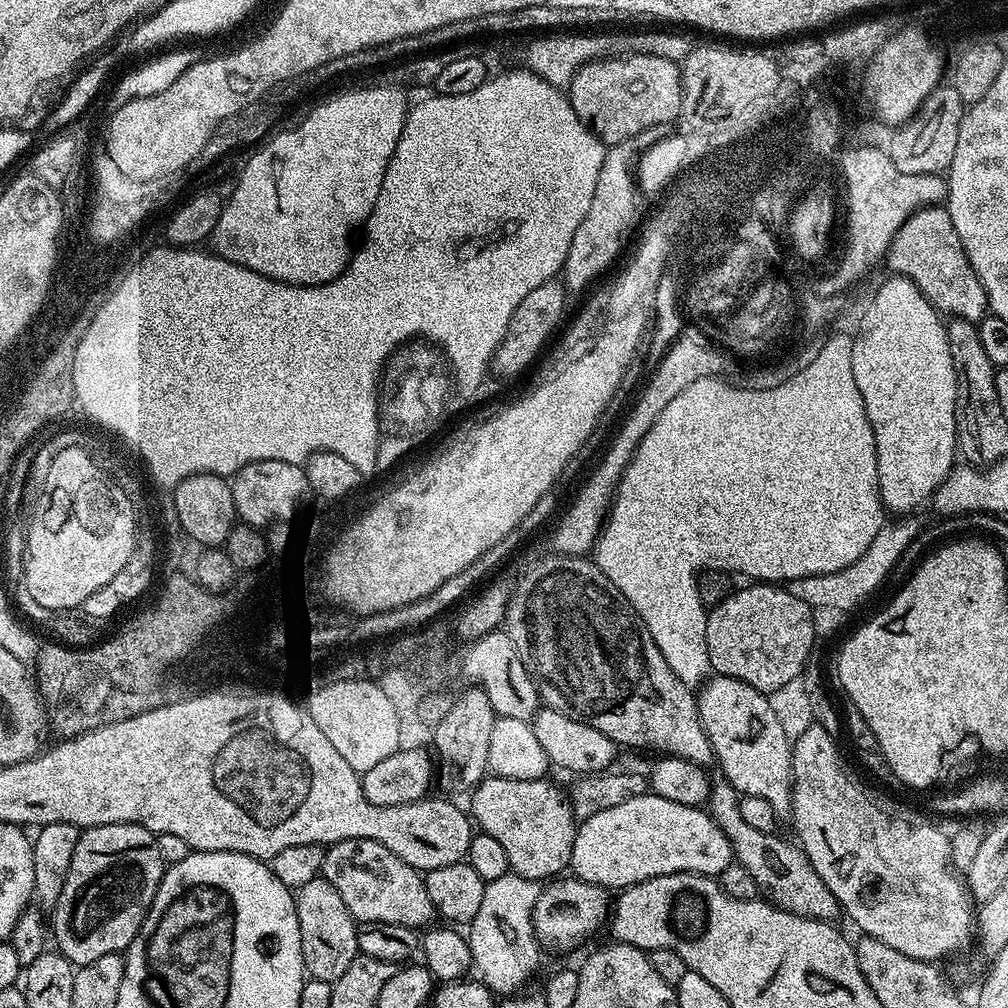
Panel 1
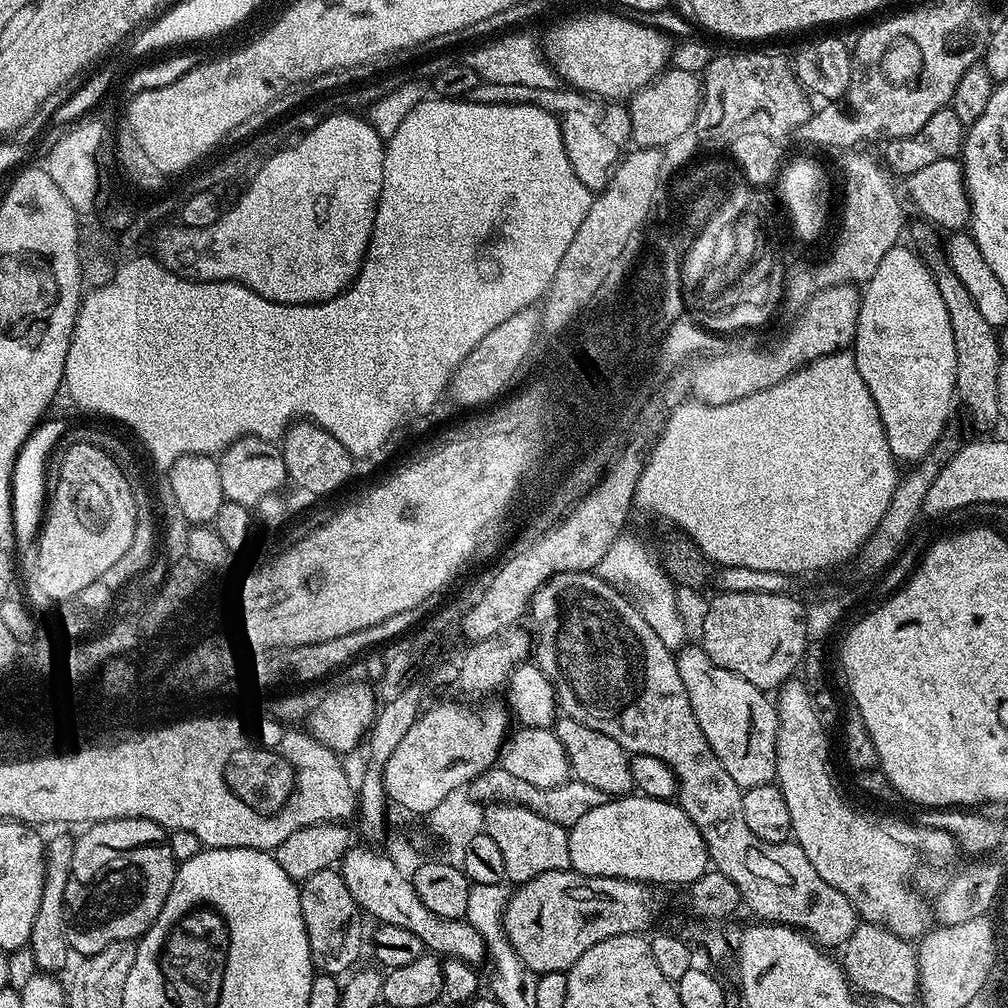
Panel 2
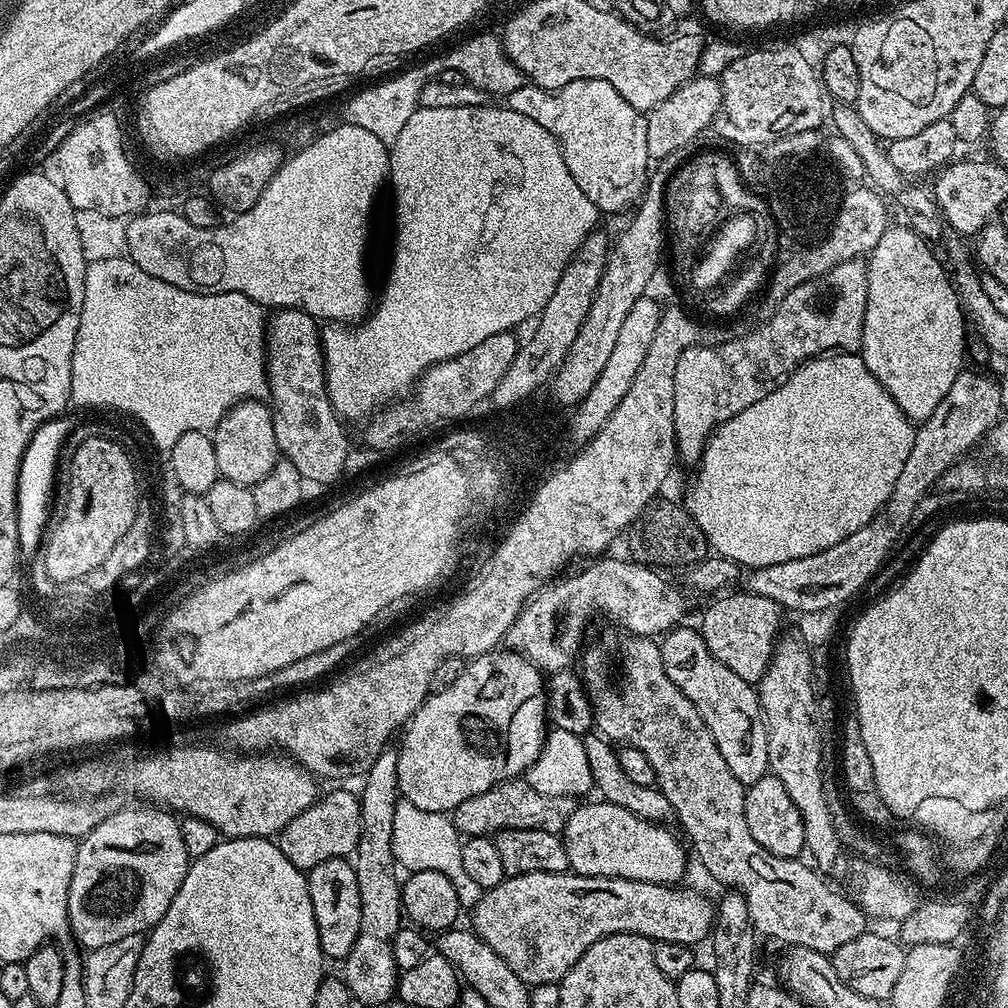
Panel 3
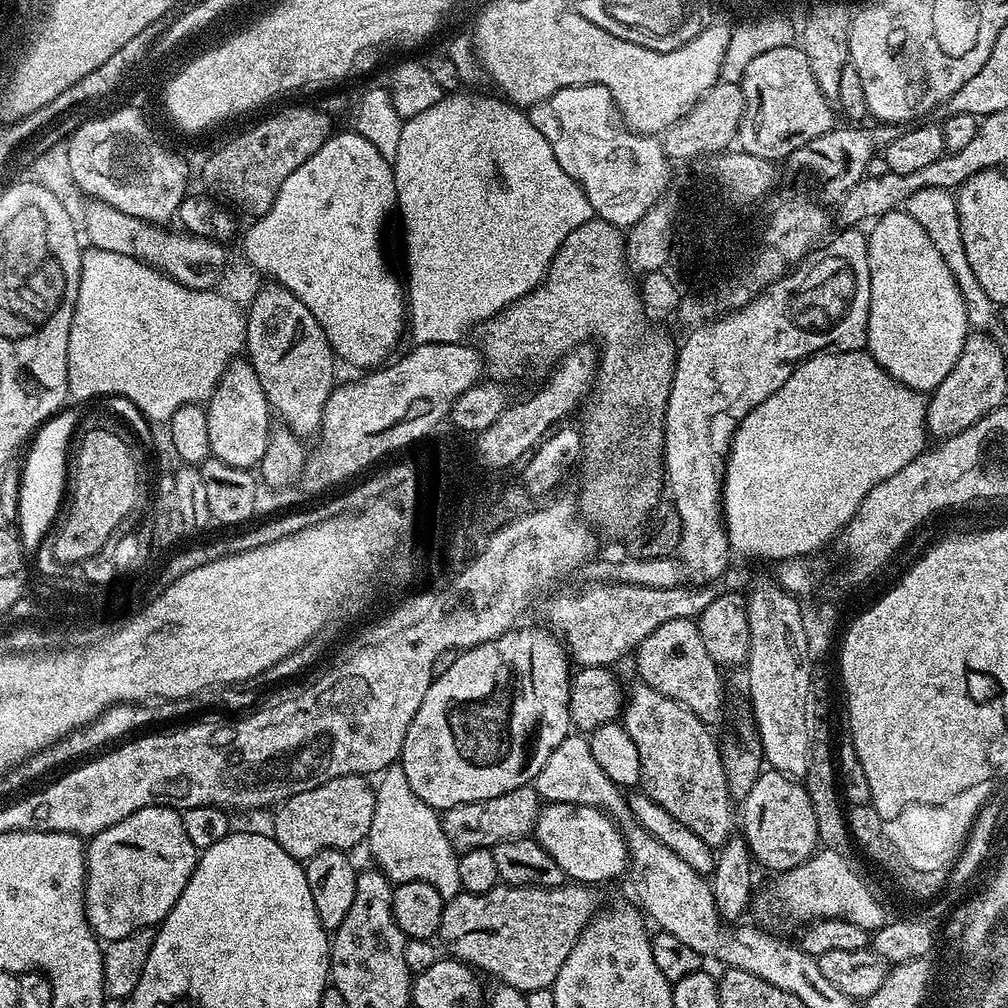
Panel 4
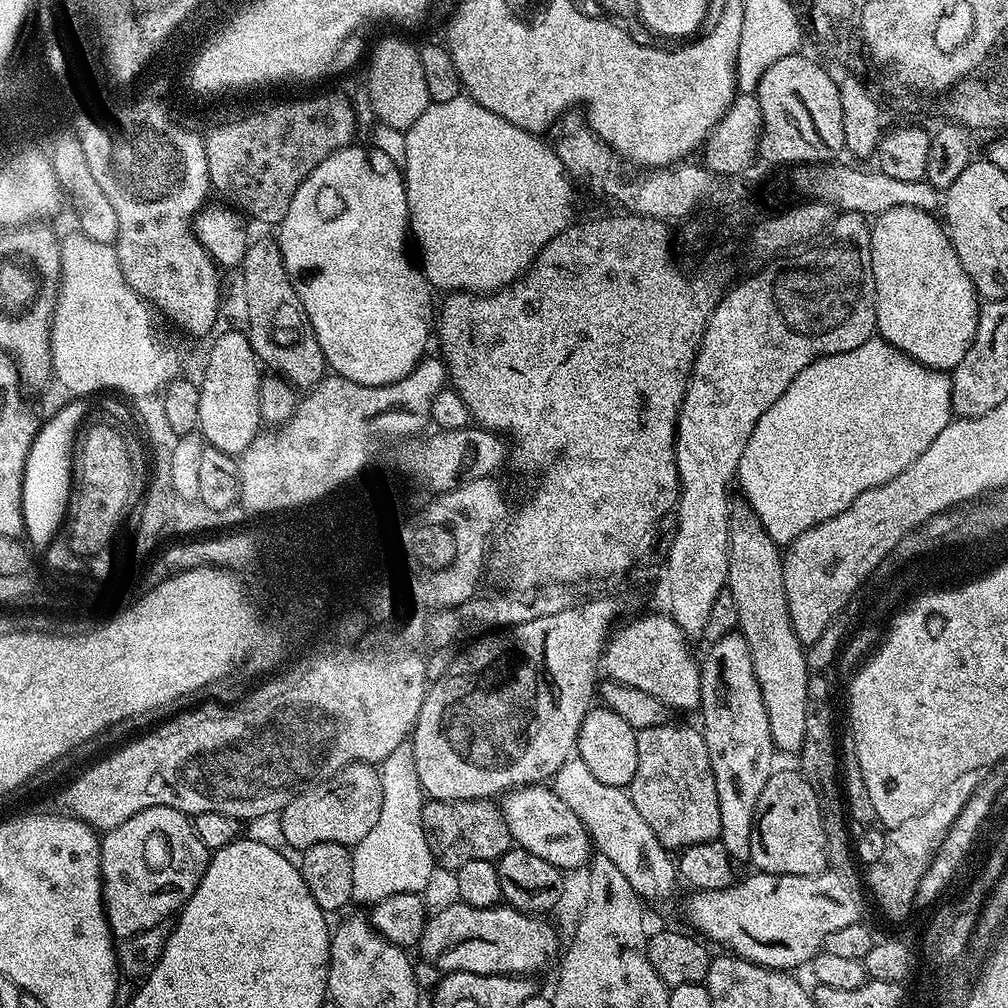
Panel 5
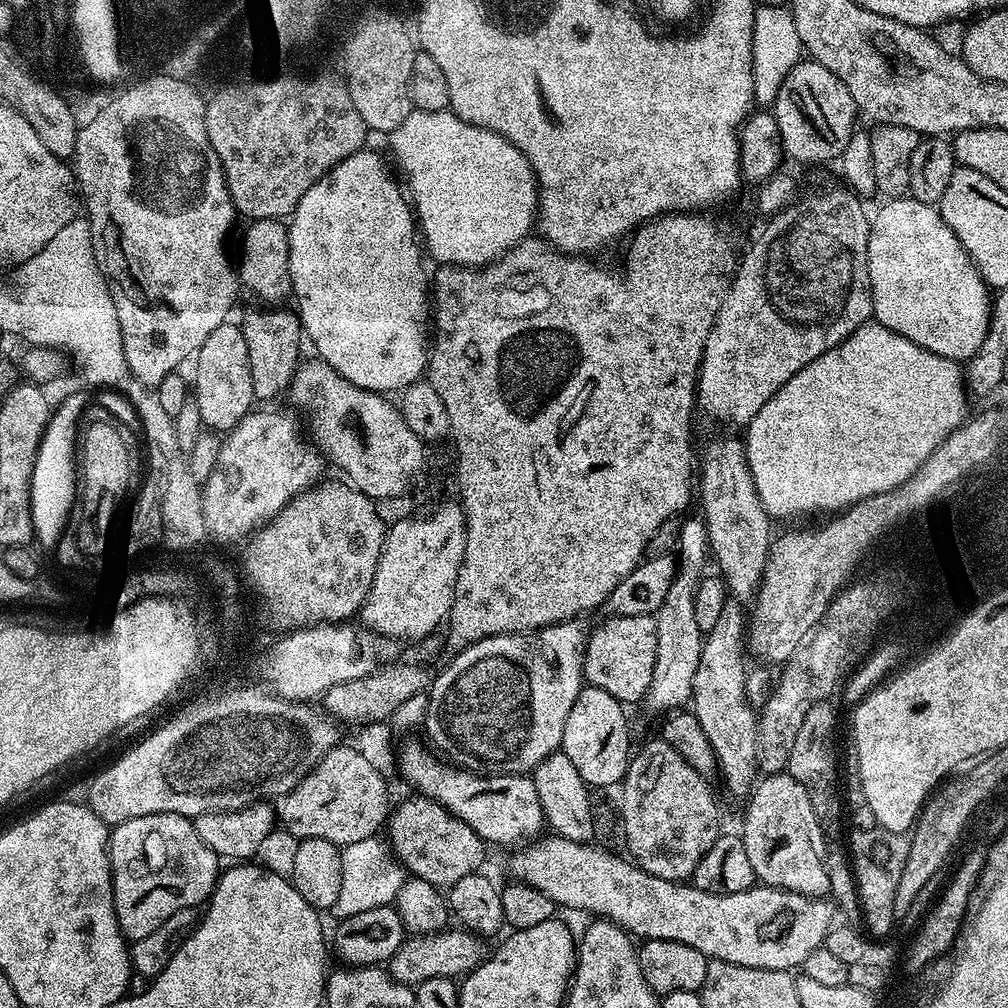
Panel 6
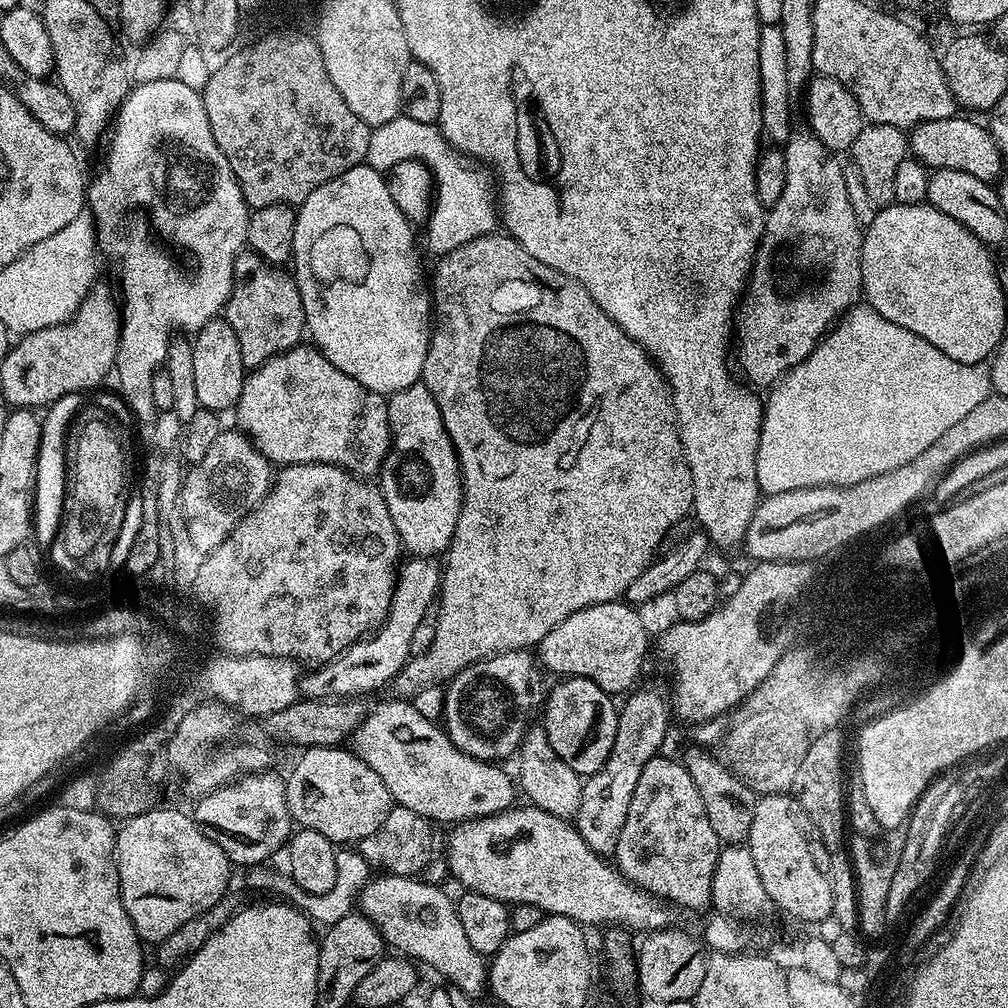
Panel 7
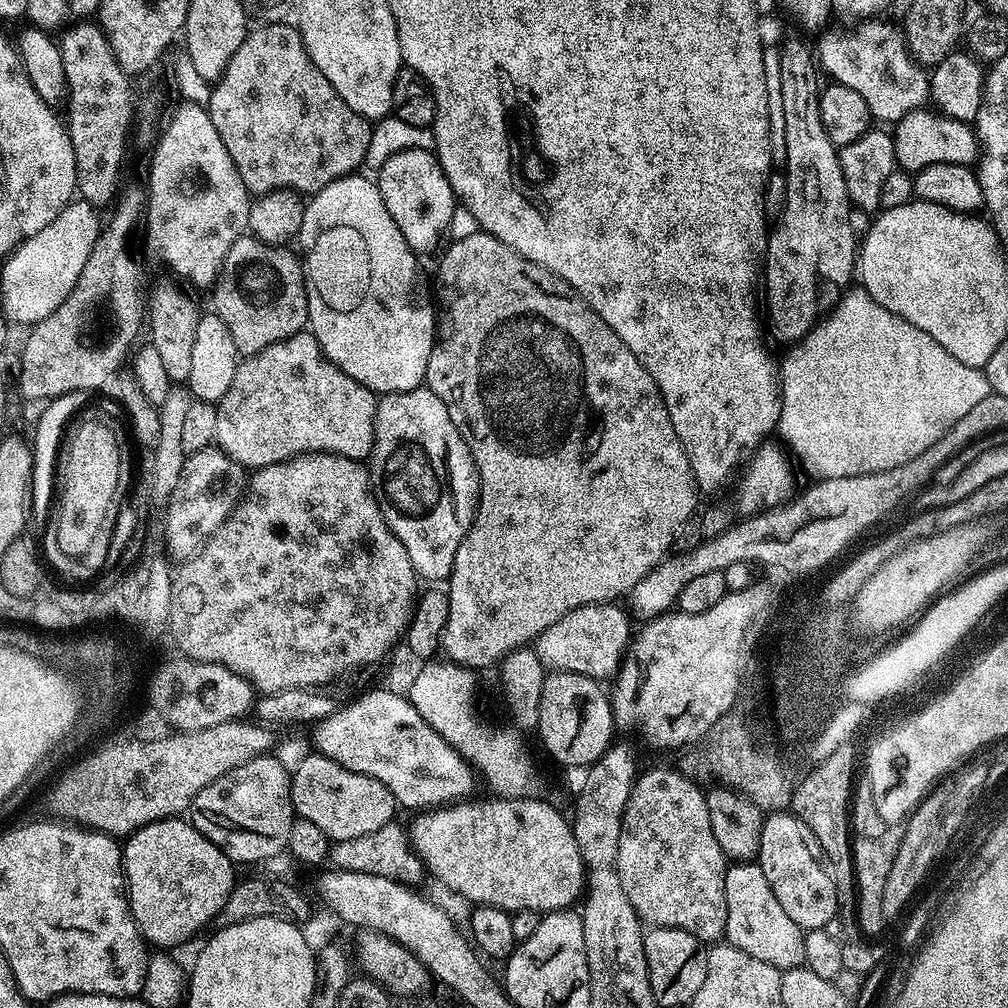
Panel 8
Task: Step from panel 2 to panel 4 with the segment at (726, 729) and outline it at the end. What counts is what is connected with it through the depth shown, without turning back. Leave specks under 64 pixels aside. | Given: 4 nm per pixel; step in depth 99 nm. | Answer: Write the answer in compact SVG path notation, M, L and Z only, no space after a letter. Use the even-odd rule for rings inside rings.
M674 618L674 622L662 622L654 634L650 634L641 642L639 648L634 653L636 659L636 672L643 683L648 684L658 694L666 694L674 702L689 708L703 724L716 726L716 723L724 716L724 680L722 669L719 664L710 658L706 651L706 645L702 642L702 634L698 630L695 619Z

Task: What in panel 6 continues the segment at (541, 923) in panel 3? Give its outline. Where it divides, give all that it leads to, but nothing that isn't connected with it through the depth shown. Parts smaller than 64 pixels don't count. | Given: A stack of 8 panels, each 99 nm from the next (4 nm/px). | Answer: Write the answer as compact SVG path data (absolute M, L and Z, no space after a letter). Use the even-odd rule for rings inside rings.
M463 926L455 927L438 932L409 935L402 942L402 946L398 946L391 960L387 961L386 969L389 975L398 983L415 986L426 982L429 978L446 978L447 976L460 978L473 972L486 959L485 937Z

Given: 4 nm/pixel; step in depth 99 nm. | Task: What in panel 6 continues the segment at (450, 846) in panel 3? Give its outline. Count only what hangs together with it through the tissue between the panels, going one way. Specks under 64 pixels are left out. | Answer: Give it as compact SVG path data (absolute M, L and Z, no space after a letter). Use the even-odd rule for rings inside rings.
M379 835L362 838L362 842L350 842L342 848L342 891L334 909L337 917L363 914L378 906L389 906L395 901L406 881L406 869L396 858L391 843Z

